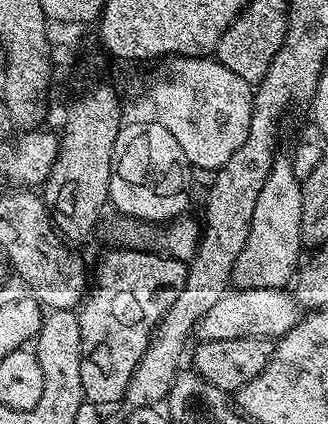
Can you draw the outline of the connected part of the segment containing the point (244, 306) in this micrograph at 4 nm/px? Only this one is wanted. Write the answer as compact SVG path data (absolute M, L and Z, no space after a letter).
M230 288L227 289L226 295L208 311L207 315L198 321L198 326L194 330L194 338L198 342L244 340L245 338L277 340L297 325L303 314L303 307L299 306L289 289Z

